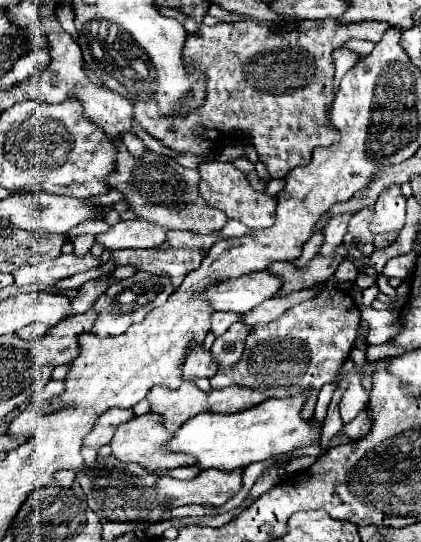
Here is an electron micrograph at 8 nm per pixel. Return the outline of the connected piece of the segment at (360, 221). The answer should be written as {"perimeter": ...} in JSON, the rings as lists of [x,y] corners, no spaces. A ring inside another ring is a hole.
{"perimeter":[[[364,208],[364,210],[356,212],[350,218],[348,232],[352,236],[358,236],[360,238],[360,244],[358,246],[364,246],[364,244],[368,244],[374,240],[374,235],[370,234],[370,230],[368,230],[368,222],[370,222],[370,208]]]}

